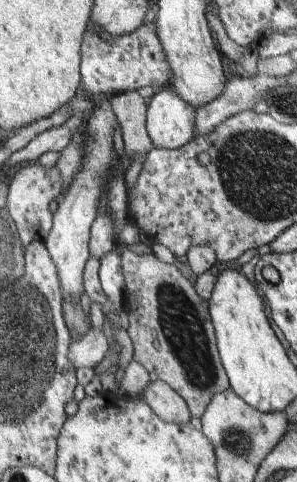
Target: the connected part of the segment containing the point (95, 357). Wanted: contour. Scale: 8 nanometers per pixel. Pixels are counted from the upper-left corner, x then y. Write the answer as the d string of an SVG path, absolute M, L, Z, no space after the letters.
M92 327L79 341L71 344L69 355L76 368L96 367L108 354L108 338L106 332Z

